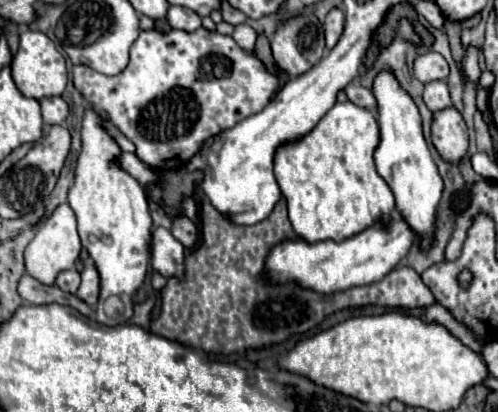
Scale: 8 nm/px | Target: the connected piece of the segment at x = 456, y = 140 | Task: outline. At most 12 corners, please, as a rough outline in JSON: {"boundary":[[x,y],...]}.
{"boundary":[[454,106],[434,112],[430,138],[444,160],[458,164],[468,128]]}

